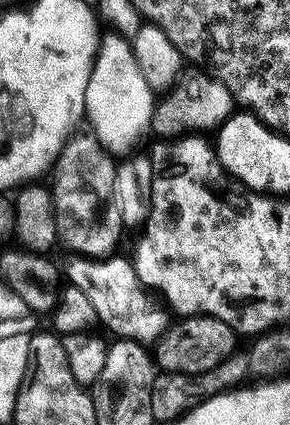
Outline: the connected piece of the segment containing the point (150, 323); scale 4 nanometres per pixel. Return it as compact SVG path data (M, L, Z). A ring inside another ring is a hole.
M112 253L102 259L92 259L88 256L78 254L71 258L73 259L67 263L67 271L65 267L66 282L70 286L81 289L81 293L85 293L85 297L89 297L89 302L91 302L95 310L96 320L100 324L103 322L112 331L112 336L121 339L136 339L139 343L151 345L167 330L169 326L169 318L167 319L168 312L162 306L159 306L160 308L154 307L147 300L149 298L148 294L140 283L135 273L134 264L130 258L122 259L119 253Z

